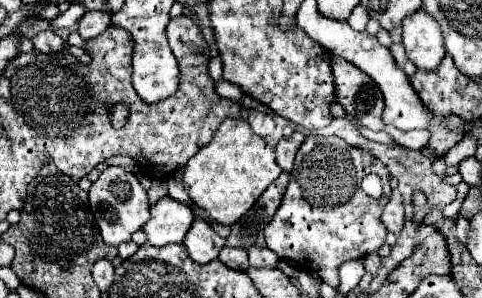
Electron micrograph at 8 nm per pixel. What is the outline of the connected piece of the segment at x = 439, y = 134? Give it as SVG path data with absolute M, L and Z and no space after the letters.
M435 125L435 129L429 129L429 131L431 131L429 149L439 155L447 153L453 145L457 145L463 139L461 133L451 133L451 129L443 129L441 125Z

